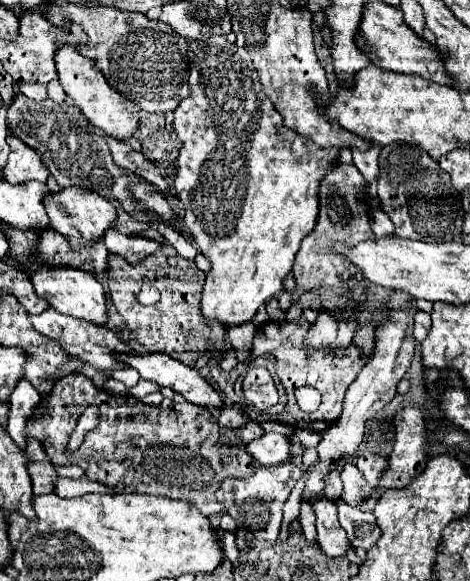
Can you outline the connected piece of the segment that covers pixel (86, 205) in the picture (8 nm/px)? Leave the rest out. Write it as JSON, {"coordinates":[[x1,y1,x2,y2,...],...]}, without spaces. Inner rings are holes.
{"coordinates":[[69,187,59,193,49,193,45,199,45,207,51,219,51,227,63,237,67,237,73,251,91,247,95,241,103,239,105,233,115,227,113,221,117,219,117,207,111,199,99,197,97,193,89,193,87,189,79,189,79,187],[61,207,65,207,67,213,63,213]]}

